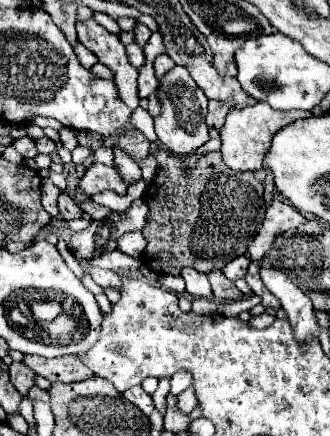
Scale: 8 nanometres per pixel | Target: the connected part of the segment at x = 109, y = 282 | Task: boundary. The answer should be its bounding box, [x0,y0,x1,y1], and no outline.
[89,268,121,290]

